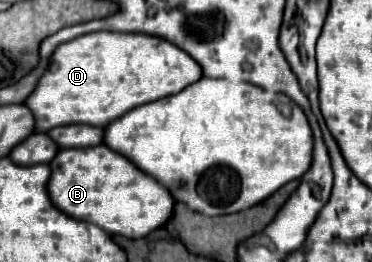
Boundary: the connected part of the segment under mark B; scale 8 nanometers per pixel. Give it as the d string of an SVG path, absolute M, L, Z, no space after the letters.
M106 145L60 149L48 165L52 171L48 179L50 201L56 209L76 221L92 223L106 233L126 239L140 239L164 225L172 215L174 199L170 199L168 191Z

